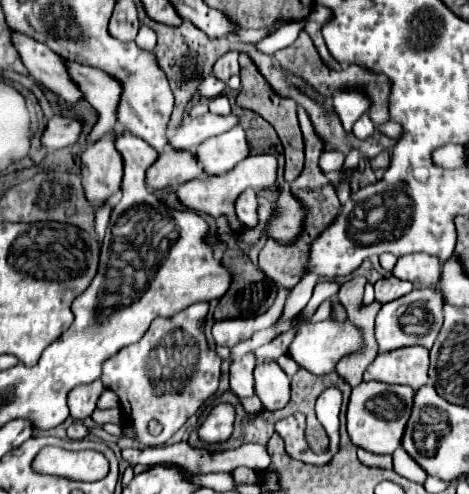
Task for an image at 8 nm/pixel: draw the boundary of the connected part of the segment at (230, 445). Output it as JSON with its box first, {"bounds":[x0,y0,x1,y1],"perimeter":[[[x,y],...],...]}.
{"bounds":[219,390,273,450],"perimeter":[[[231,390],[223,392],[223,394],[219,396],[219,402],[229,402],[229,404],[233,404],[235,410],[237,410],[235,434],[233,434],[227,442],[219,444],[221,450],[233,450],[233,448],[239,448],[239,446],[243,446],[243,444],[263,444],[263,446],[267,446],[269,438],[273,436],[273,424],[271,424],[271,422],[263,420],[261,416],[247,420],[247,412],[245,412],[245,408],[241,406],[241,400],[239,400]]]}

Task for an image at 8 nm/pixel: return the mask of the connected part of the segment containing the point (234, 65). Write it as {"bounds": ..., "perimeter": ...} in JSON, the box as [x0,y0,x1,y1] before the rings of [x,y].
{"bounds":[213,52,239,82],"perimeter":[[[227,52],[223,54],[217,62],[215,62],[215,68],[213,68],[213,74],[223,80],[223,82],[229,82],[229,78],[233,74],[239,74],[239,52]]]}

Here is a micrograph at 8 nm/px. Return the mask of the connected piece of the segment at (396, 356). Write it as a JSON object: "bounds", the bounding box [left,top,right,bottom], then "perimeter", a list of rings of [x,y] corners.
{"bounds":[363,348,429,388],"perimeter":[[[399,348],[395,352],[377,354],[363,374],[363,380],[377,380],[385,384],[407,384],[421,388],[427,384],[429,352],[425,348]]]}

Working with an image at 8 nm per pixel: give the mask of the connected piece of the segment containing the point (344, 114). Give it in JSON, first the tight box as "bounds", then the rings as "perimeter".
{"bounds":[333,90,371,132],"perimeter":[[[343,90],[343,92],[335,92],[333,106],[335,106],[345,130],[349,132],[353,128],[355,120],[371,108],[371,100],[369,100],[369,96],[365,92]]]}

